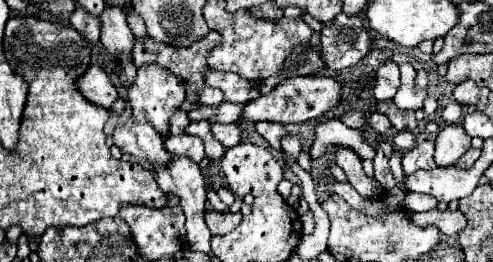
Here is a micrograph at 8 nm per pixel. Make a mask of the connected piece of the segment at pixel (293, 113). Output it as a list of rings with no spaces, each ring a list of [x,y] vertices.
[[[324,75],[292,77],[278,83],[270,93],[248,101],[242,109],[242,121],[278,121],[278,123],[304,123],[320,117],[340,101],[340,83]]]

